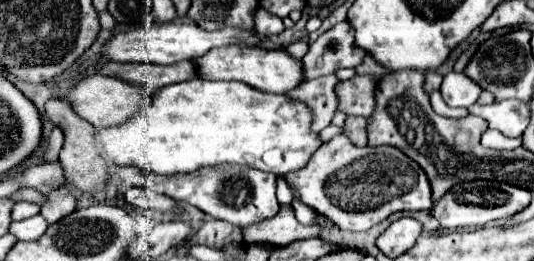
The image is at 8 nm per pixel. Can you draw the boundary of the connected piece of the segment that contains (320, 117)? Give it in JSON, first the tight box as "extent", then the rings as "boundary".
{"extent":[285,75,337,131],"boundary":[[[327,75],[327,77],[317,77],[311,81],[303,81],[301,85],[297,85],[295,89],[287,91],[285,95],[291,99],[299,99],[301,103],[311,107],[313,113],[313,121],[311,121],[311,131],[321,131],[325,129],[335,111],[337,111],[337,97],[335,97],[335,85],[337,85],[337,77],[335,75]]]}

